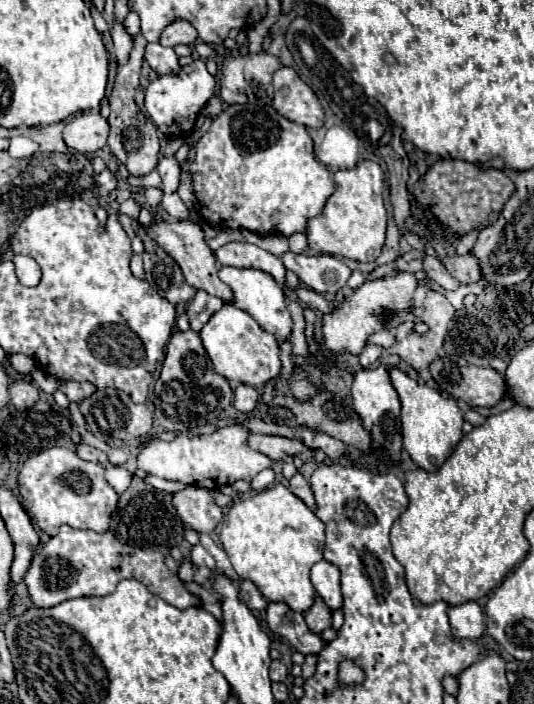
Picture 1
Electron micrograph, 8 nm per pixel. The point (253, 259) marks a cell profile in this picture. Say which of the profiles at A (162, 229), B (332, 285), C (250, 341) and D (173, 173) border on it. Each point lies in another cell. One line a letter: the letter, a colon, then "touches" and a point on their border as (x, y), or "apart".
A: touches (215, 258)
B: touches (283, 263)
C: apart
D: apart

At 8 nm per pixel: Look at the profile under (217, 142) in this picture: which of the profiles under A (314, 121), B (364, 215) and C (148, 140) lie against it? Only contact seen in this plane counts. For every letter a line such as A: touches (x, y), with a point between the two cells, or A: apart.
A: touches (287, 118)
B: touches (325, 202)
C: apart

